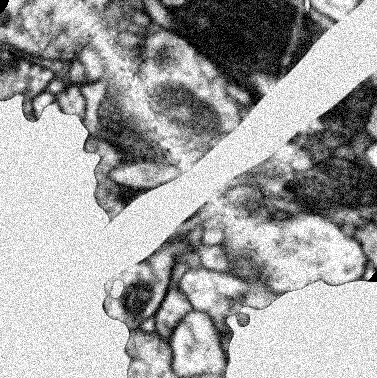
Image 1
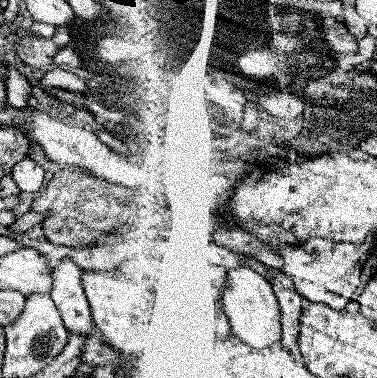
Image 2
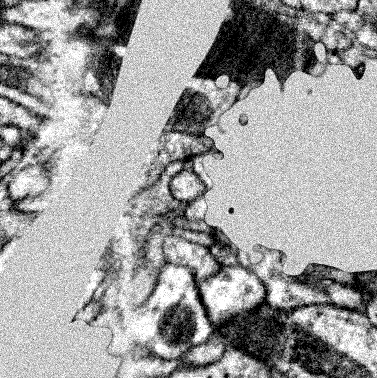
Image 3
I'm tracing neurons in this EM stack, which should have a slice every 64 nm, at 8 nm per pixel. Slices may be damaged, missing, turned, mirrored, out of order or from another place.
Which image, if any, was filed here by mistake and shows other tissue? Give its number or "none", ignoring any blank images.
none

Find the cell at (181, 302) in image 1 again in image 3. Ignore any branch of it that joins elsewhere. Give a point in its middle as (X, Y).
(179, 252)

